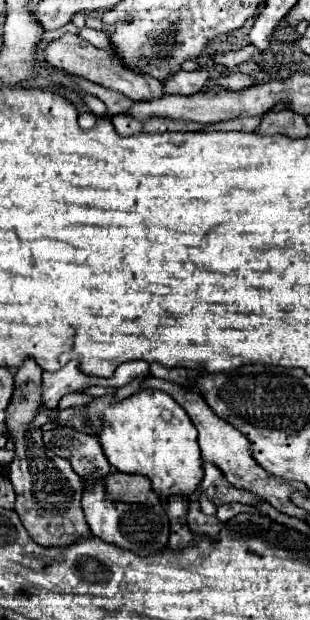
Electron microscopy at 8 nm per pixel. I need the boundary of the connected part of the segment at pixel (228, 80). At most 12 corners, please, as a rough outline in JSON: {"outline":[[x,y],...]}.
{"outline":[[232,73],[216,79],[226,89],[246,89],[254,77]]}

